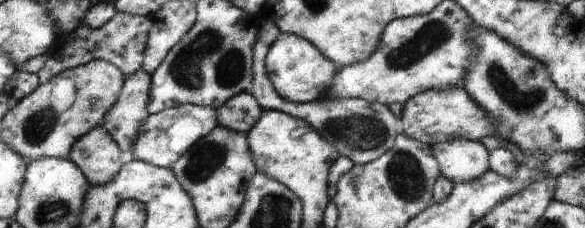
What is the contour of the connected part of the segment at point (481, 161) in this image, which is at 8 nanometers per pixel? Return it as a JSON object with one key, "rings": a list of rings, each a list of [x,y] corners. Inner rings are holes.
{"rings":[[[457,139],[431,145],[437,157],[441,175],[459,183],[478,181],[490,171],[489,151],[480,141]]]}

